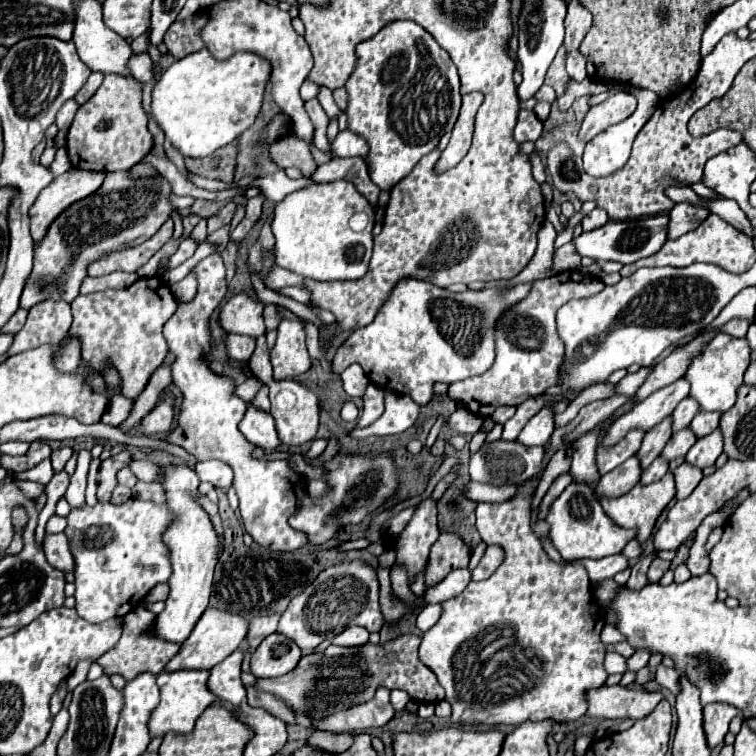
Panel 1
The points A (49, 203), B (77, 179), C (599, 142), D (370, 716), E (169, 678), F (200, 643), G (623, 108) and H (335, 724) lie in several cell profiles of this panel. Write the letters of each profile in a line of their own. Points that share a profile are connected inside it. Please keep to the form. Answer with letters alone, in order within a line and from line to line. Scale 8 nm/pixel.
A B
C
D H
E
F
G

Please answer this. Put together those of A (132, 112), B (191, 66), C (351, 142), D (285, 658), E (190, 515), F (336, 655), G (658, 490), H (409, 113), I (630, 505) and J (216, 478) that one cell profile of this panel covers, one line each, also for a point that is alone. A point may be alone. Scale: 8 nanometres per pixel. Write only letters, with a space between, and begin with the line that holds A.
A
B
C
D
E
F
G I
H
J

